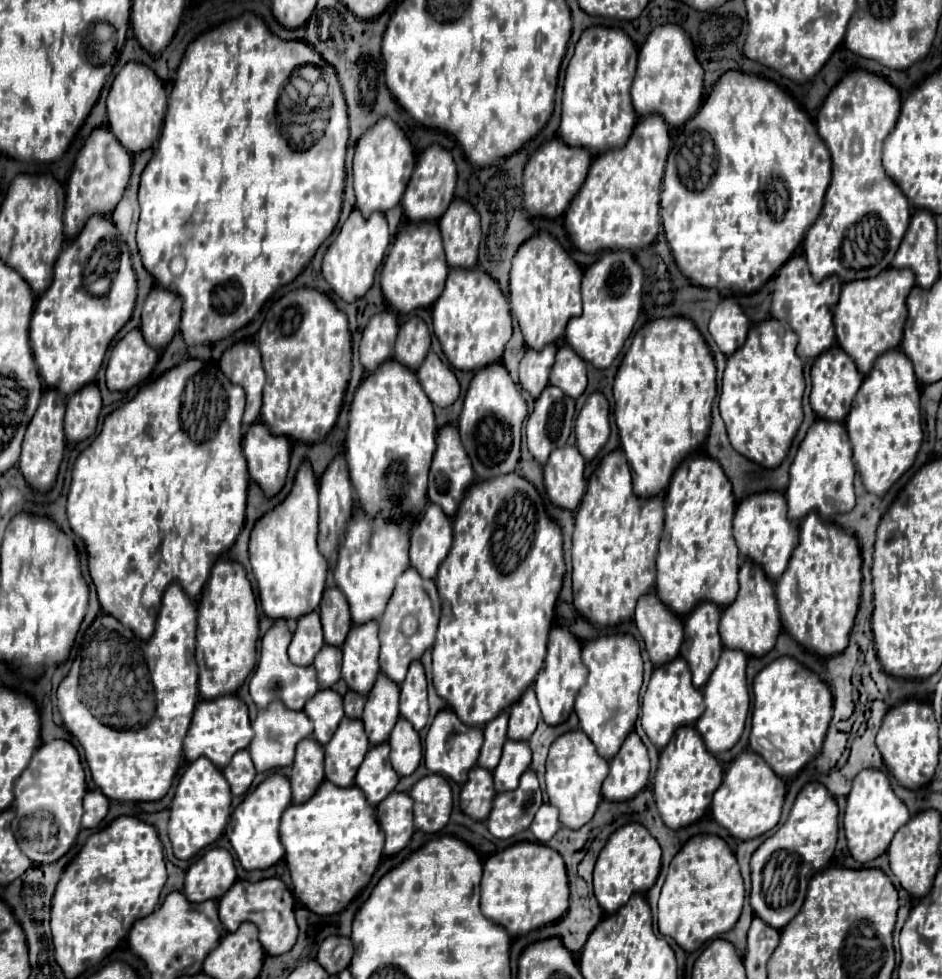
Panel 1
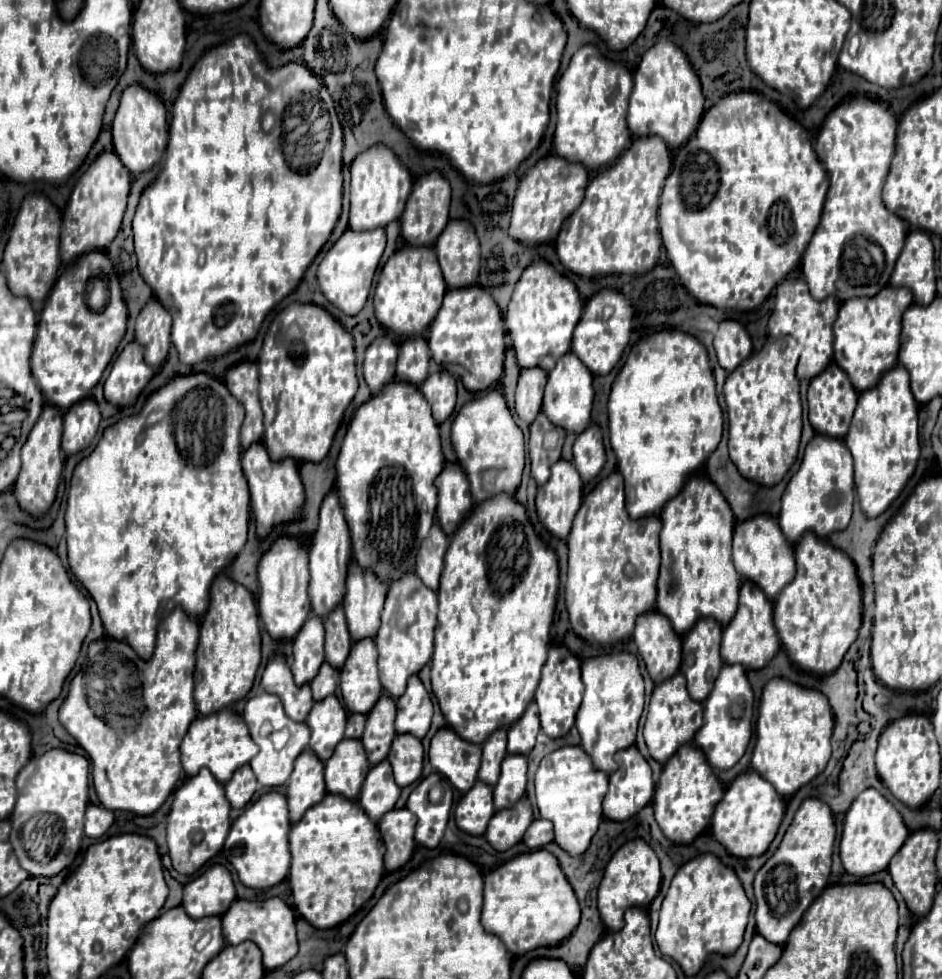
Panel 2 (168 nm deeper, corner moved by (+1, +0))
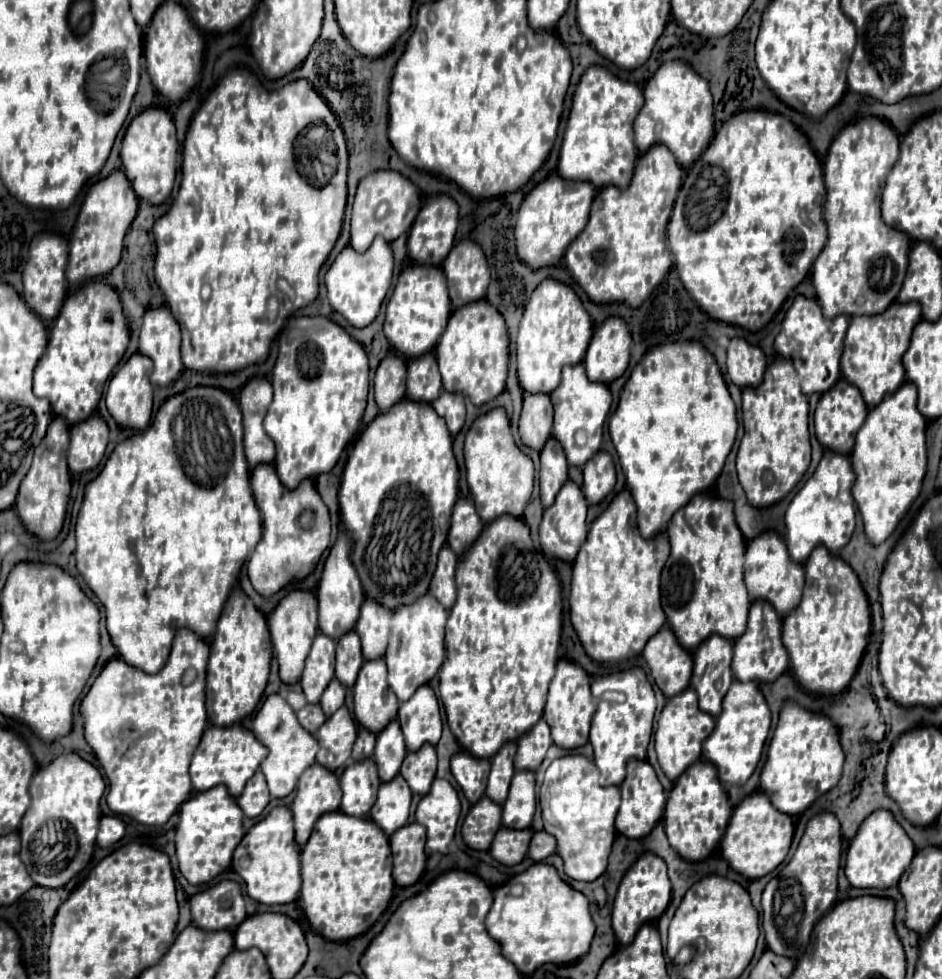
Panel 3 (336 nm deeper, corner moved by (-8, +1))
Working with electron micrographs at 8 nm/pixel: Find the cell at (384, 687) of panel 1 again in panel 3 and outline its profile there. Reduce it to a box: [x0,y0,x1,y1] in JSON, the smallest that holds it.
[375,720,405,782]

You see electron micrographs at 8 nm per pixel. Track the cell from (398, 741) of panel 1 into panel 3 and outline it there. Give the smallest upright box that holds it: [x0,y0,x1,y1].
[401,744,437,794]

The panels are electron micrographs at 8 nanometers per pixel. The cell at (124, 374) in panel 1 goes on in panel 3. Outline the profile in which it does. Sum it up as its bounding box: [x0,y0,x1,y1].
[107,354,153,430]

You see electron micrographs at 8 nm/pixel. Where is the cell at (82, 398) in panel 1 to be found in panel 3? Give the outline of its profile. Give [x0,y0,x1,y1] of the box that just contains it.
[69,414,109,472]

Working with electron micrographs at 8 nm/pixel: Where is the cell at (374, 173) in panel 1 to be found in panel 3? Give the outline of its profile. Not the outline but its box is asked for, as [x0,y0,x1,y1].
[351,170,421,252]

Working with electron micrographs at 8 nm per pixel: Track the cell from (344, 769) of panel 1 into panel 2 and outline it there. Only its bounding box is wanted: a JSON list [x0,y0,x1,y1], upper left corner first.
[326,739,370,801]

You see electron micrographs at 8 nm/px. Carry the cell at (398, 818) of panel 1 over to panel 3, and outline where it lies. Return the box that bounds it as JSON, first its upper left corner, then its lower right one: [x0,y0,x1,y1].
[391,822,425,886]

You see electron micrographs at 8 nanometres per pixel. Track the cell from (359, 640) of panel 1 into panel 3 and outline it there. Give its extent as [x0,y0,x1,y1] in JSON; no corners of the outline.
[353,658,397,732]

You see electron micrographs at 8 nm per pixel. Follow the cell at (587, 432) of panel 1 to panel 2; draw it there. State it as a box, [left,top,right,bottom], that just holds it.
[574,427,606,483]

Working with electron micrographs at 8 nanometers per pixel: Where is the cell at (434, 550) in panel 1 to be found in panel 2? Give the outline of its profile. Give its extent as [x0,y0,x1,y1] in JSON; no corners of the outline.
[416,523,448,591]

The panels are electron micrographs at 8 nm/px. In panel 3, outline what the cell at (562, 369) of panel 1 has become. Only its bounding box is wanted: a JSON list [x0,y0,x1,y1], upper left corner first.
[551,364,611,466]

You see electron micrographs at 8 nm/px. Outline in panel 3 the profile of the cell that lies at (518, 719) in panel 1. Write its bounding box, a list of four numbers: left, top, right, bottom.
[515,718,553,770]

